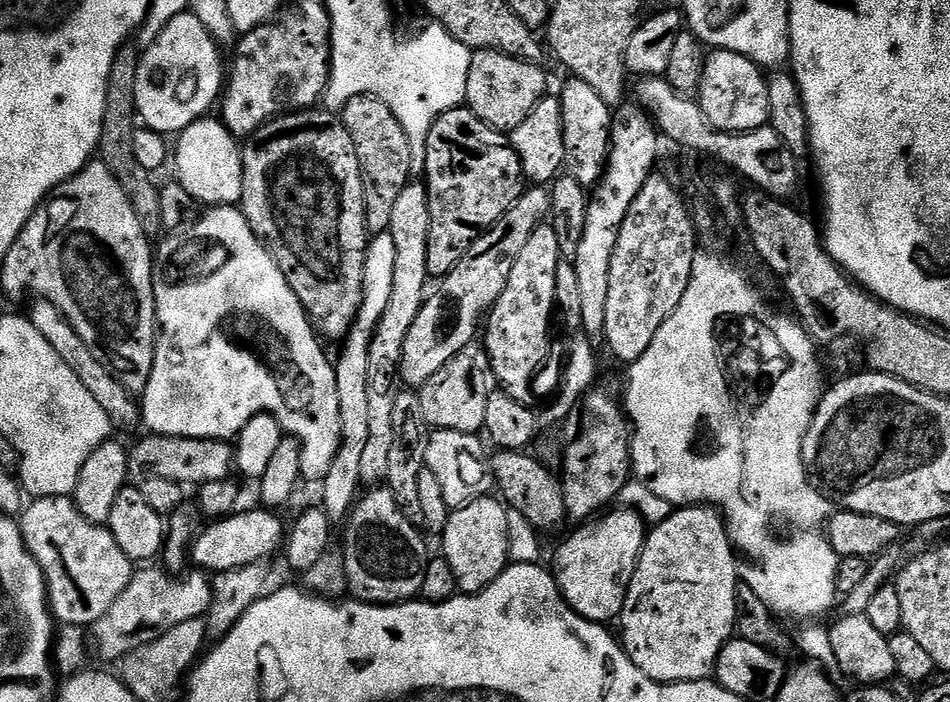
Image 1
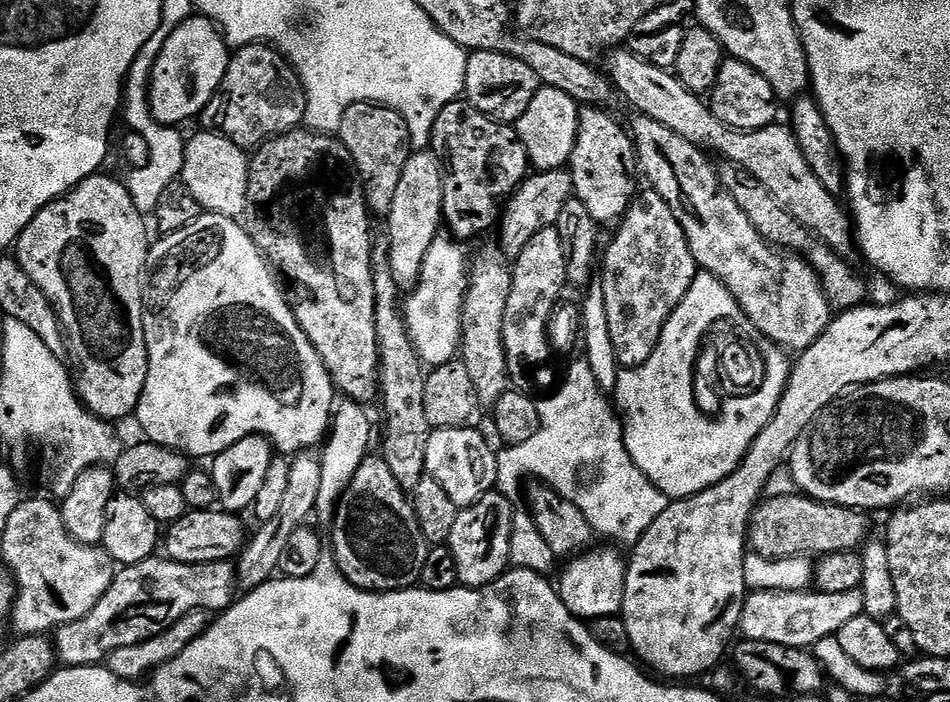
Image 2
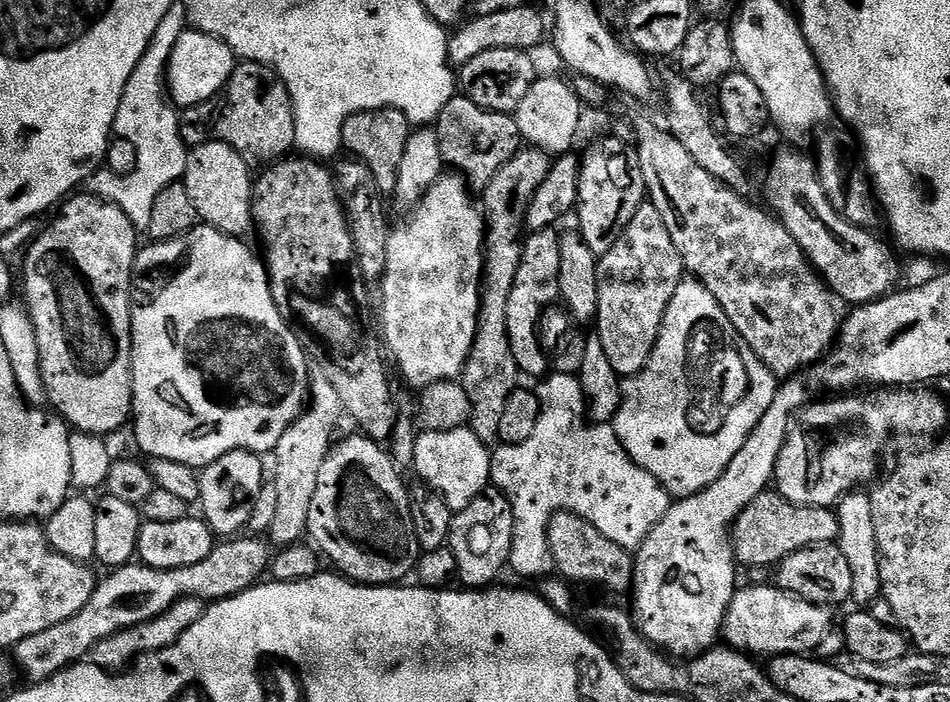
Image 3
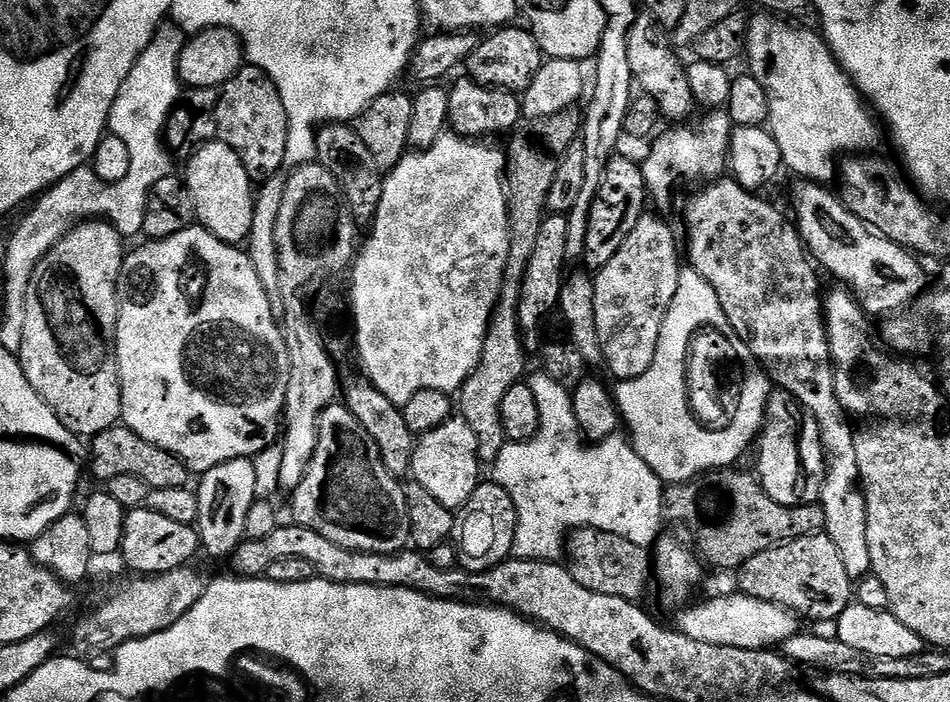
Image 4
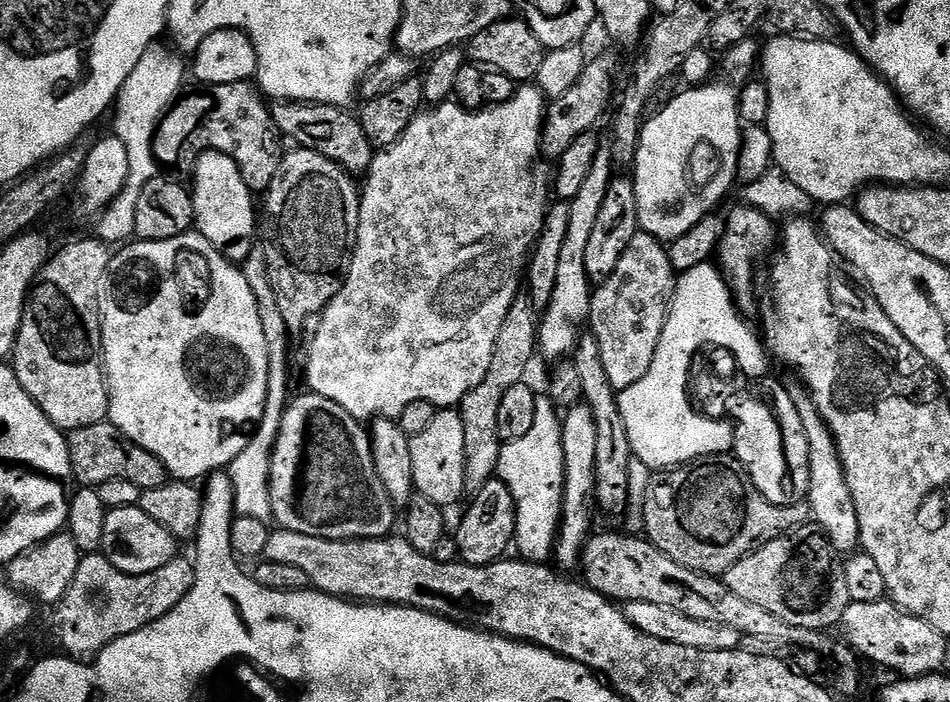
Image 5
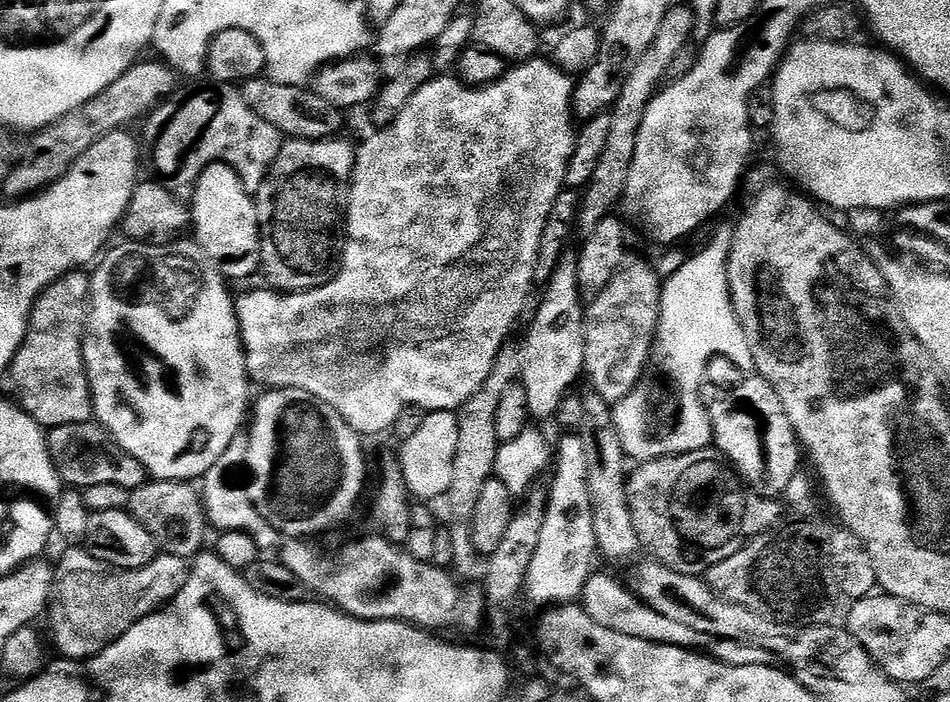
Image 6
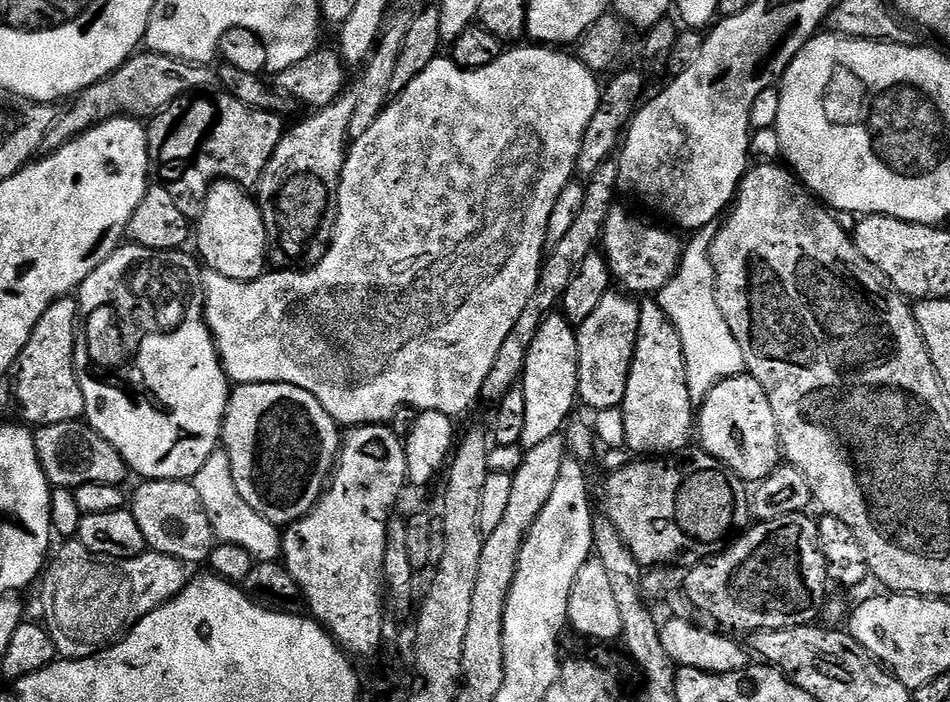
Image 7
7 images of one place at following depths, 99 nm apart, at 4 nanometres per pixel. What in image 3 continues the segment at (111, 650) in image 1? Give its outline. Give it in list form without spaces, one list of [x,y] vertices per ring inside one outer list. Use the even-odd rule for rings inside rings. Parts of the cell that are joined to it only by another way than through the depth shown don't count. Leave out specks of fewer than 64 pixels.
[[[228,538],[217,543],[212,552],[202,558],[189,568],[175,568],[174,570],[158,570],[139,562],[125,564],[123,568],[117,568],[107,573],[108,577],[101,579],[96,585],[94,594],[90,594],[90,602],[74,614],[74,618],[66,618],[66,622],[58,622],[58,626],[50,626],[50,630],[42,630],[42,634],[30,634],[30,638],[22,638],[14,649],[14,663],[19,675],[24,676],[29,685],[40,684],[43,680],[49,680],[52,676],[57,676],[65,668],[72,667],[87,661],[91,657],[94,646],[102,640],[108,638],[110,634],[118,634],[130,626],[138,626],[142,622],[150,622],[158,618],[174,602],[178,602],[184,596],[193,596],[205,602],[215,602],[218,600],[228,600],[231,596],[242,594],[248,588],[255,588],[257,584],[265,579],[269,571],[274,555],[269,541],[264,538],[252,538],[256,540],[240,540],[244,538]]]

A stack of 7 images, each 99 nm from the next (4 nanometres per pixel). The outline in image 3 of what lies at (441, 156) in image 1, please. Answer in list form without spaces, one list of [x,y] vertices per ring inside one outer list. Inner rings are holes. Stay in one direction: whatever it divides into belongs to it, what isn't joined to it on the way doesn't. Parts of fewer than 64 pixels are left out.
[[[463,94],[453,96],[434,121],[434,127],[445,165],[463,176],[472,190],[487,187],[494,174],[498,174],[498,170],[502,170],[502,166],[506,166],[506,162],[510,162],[510,158],[522,147],[515,115],[486,110],[470,102],[470,98]]]

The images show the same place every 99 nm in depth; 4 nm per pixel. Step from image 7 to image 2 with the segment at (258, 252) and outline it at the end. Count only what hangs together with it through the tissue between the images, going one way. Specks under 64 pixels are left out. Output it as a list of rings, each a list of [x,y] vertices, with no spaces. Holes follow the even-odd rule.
[[[200,130],[184,145],[182,183],[194,194],[204,212],[240,218],[247,210],[249,157],[245,149],[234,146],[215,130]]]

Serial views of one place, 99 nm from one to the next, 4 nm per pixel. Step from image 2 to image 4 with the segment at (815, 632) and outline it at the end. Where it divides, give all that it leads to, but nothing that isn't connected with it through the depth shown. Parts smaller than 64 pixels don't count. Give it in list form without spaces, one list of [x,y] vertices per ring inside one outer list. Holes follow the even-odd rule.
[[[735,595],[716,596],[713,600],[698,604],[694,608],[685,607],[677,615],[681,616],[674,621],[675,627],[682,634],[686,634],[686,638],[694,638],[694,642],[710,642],[710,646],[730,646],[755,652],[787,645],[788,641],[801,631],[801,617],[790,609],[778,606],[774,602],[762,602],[762,598]]]

